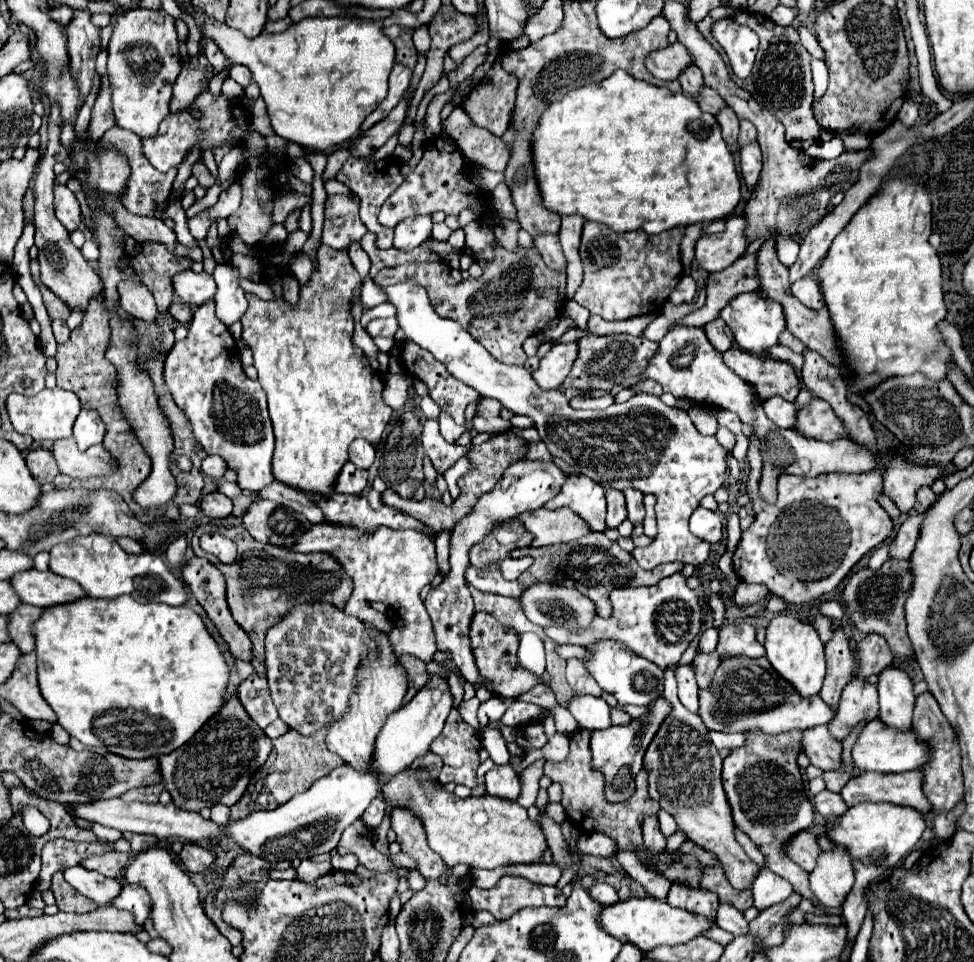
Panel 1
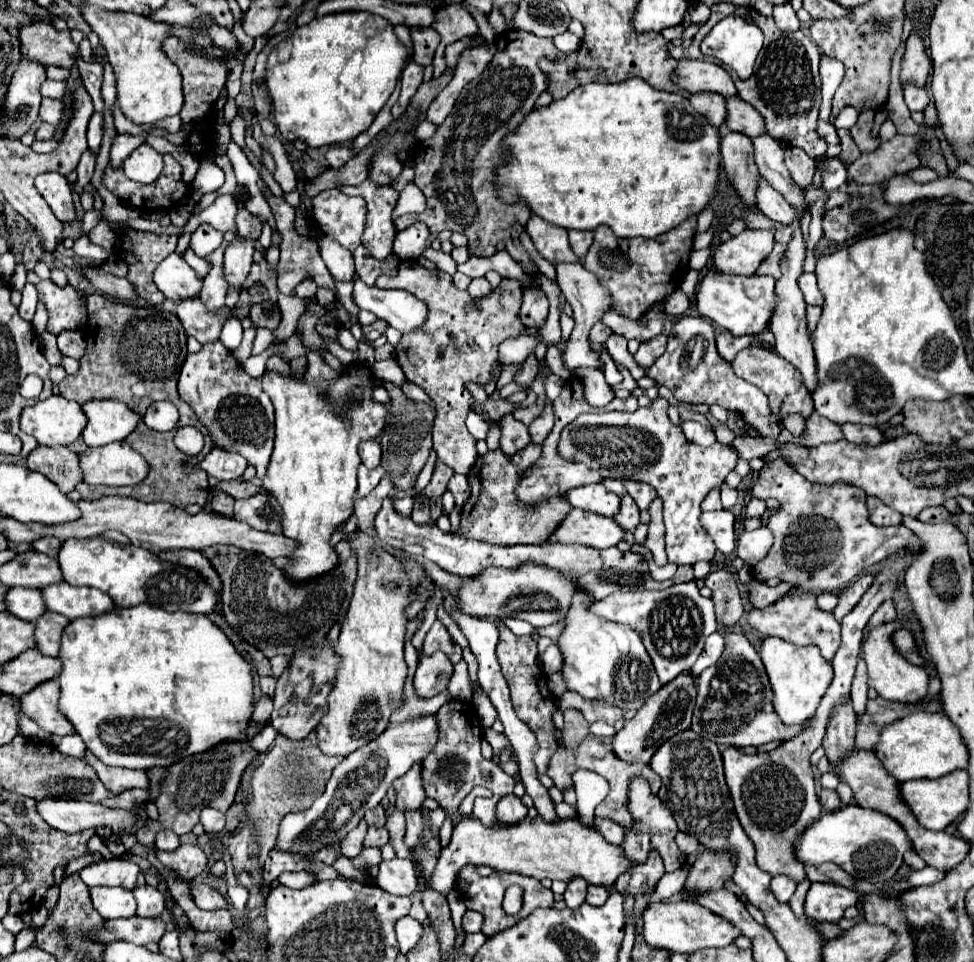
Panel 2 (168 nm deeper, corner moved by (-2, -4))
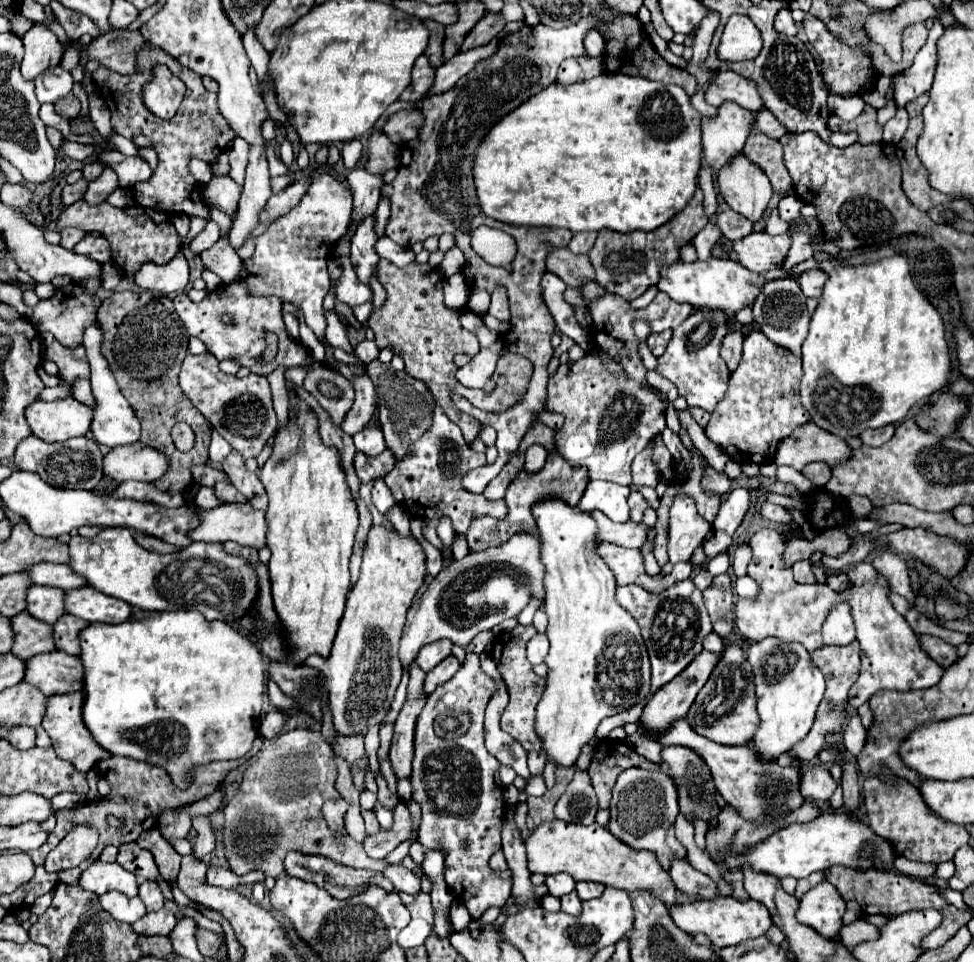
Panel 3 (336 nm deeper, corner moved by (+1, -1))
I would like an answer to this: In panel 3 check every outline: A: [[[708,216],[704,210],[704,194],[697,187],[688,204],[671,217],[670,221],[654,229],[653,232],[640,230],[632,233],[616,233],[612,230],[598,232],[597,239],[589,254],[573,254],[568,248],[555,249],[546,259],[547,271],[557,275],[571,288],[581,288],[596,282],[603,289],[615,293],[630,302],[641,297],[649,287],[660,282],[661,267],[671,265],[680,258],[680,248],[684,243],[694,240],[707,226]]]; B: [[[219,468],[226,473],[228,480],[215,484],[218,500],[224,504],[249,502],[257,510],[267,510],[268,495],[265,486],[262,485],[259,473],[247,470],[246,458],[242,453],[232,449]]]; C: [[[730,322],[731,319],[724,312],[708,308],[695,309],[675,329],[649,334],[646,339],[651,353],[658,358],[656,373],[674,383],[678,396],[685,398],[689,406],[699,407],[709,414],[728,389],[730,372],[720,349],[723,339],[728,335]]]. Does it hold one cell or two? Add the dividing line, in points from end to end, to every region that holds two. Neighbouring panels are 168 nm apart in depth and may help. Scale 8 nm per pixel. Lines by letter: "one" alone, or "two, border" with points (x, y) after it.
A: two, border (588, 254), (587, 256), (592, 264), (596, 281)
B: two, border (228, 479), (238, 490), (248, 501)
C: two, border (672, 330), (666, 348), (657, 357)

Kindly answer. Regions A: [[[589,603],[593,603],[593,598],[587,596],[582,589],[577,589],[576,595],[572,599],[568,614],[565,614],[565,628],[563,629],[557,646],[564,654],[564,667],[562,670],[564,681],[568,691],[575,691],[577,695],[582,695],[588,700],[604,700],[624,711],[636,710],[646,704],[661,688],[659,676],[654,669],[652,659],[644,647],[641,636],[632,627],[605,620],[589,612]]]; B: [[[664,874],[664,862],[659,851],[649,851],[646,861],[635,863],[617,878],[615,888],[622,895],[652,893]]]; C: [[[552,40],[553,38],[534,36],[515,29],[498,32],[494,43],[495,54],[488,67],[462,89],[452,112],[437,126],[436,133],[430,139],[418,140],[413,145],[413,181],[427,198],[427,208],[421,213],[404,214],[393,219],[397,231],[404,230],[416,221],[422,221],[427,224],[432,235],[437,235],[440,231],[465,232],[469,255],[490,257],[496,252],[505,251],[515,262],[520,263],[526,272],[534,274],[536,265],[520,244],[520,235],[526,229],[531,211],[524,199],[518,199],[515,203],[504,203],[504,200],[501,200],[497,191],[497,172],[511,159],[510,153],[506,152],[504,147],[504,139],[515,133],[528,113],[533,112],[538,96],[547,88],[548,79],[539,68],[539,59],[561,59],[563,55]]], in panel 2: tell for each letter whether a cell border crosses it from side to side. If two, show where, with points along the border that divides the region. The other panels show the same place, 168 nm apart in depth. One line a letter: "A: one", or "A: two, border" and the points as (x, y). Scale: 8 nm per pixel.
A: one
B: one
C: one

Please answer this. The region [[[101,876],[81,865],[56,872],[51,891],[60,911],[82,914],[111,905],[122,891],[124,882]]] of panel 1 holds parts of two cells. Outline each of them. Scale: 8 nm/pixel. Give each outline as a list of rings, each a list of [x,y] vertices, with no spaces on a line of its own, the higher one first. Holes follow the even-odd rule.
[[[81,865],[66,868],[63,873],[68,884],[99,907],[111,905],[124,885],[124,882],[119,882],[117,878],[101,876],[99,872],[88,871]]]
[[[63,871],[56,872],[52,877],[51,891],[54,893],[55,904],[60,911],[82,914],[97,910],[99,907],[90,898],[86,898],[77,892],[71,884],[68,884]]]

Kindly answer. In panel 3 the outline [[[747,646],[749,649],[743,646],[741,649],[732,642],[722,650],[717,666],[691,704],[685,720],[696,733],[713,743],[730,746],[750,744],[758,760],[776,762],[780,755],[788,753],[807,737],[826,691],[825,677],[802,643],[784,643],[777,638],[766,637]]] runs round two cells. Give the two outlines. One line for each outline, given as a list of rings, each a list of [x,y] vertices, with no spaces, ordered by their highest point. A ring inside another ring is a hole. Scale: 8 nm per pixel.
[[[766,637],[747,646],[749,649],[745,647],[745,654],[752,665],[759,716],[759,728],[748,744],[754,747],[758,760],[776,762],[780,755],[788,753],[807,737],[826,691],[825,677],[802,643],[784,643],[777,638]]]
[[[732,642],[722,650],[717,666],[710,674],[705,686],[685,716],[689,726],[702,737],[719,745],[745,745],[759,728],[756,709],[755,685],[753,684],[752,665],[746,659],[745,649]]]

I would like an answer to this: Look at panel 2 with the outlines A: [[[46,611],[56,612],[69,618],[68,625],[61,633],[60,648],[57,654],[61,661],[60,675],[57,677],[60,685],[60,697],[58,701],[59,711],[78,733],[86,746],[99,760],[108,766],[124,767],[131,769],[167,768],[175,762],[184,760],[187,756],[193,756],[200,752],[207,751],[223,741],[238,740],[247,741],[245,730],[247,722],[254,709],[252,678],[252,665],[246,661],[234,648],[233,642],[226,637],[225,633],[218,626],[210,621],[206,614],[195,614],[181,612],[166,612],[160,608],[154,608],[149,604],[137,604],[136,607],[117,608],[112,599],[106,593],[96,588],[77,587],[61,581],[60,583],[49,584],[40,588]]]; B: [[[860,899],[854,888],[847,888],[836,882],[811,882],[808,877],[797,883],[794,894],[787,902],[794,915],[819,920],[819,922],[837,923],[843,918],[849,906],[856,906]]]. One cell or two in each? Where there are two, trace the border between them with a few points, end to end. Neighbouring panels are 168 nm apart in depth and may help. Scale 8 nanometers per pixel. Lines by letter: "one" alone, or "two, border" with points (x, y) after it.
A: two, border (116, 608), (113, 607), (95, 615), (83, 615), (69, 620)
B: two, border (811, 882), (804, 899), (805, 914)

